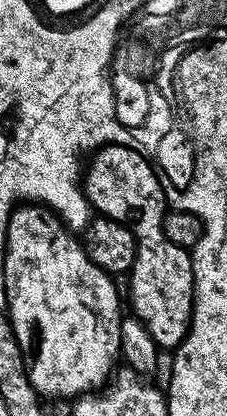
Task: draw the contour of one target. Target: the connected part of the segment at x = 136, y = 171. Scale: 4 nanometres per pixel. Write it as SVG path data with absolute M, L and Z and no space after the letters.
M110 144L102 146L88 159L87 169L83 174L83 189L89 197L89 205L98 215L114 218L132 230L137 241L137 255L133 268L128 275L129 294L133 297L132 313L151 332L158 347L176 348L189 335L189 325L193 320L193 256L181 246L171 244L163 232L163 223L167 213L165 206L165 190L158 171L153 170L154 163L140 150L132 150L130 146Z

